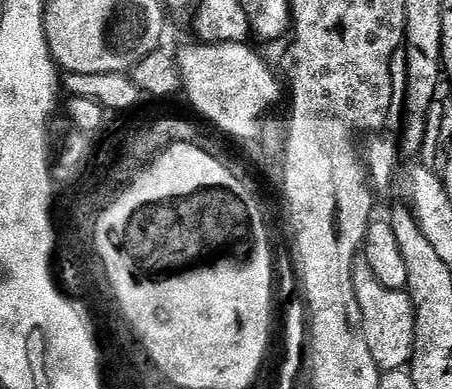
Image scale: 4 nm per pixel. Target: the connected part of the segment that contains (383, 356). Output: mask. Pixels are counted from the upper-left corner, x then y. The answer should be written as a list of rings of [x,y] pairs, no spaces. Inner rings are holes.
[[[361,258],[353,261],[353,281],[355,282],[355,298],[359,302],[361,311],[361,329],[365,335],[367,350],[371,350],[371,358],[375,358],[382,372],[405,368],[412,358],[413,335],[415,334],[415,316],[408,292],[391,290],[383,286]]]

